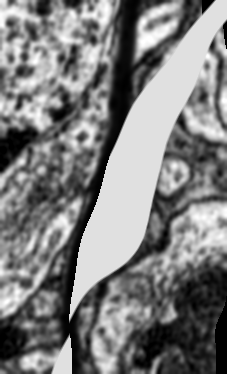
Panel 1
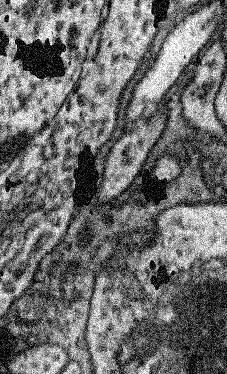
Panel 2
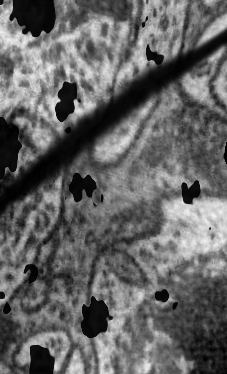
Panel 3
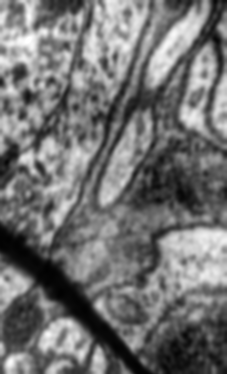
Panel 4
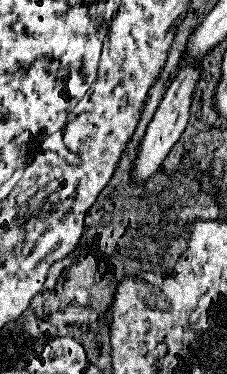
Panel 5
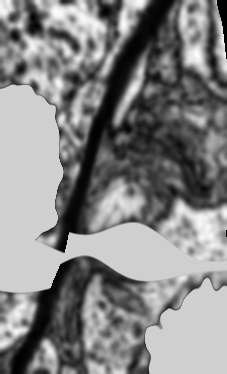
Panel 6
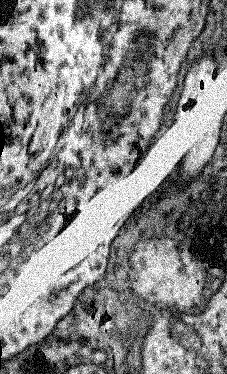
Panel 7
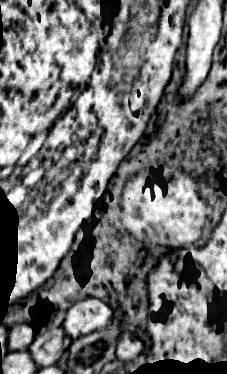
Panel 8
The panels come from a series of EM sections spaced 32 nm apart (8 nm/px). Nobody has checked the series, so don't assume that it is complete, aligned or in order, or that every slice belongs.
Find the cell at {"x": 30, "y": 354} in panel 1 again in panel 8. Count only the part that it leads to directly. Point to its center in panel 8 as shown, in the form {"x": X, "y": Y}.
{"x": 89, "y": 315}

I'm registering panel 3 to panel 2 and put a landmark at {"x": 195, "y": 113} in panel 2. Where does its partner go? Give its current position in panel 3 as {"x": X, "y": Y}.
{"x": 186, "y": 91}

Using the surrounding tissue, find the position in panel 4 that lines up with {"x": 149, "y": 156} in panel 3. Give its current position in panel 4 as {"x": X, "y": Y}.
{"x": 140, "y": 197}

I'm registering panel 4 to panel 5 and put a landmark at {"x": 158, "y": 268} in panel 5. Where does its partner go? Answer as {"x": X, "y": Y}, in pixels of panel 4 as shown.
{"x": 134, "y": 284}

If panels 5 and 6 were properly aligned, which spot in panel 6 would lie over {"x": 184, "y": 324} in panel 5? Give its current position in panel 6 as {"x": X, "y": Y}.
{"x": 153, "y": 318}

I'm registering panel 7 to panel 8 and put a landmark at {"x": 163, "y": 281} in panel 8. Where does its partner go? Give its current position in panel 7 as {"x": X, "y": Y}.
{"x": 161, "y": 347}

